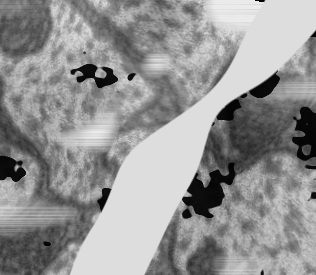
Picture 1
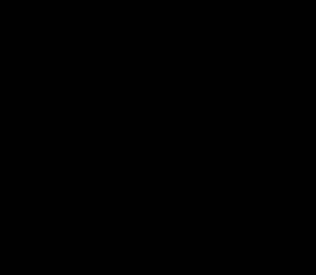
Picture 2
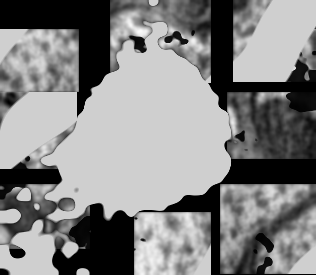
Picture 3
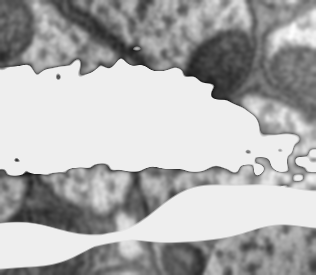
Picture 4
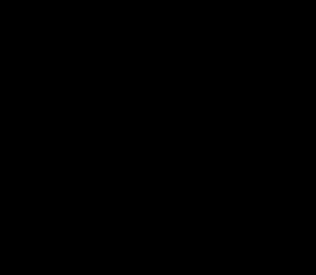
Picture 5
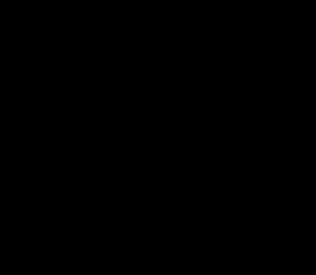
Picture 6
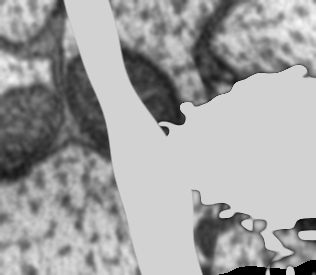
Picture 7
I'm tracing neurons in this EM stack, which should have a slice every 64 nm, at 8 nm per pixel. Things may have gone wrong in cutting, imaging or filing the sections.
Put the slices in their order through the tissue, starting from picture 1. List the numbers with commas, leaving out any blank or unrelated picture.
1, 7, 4, 3

